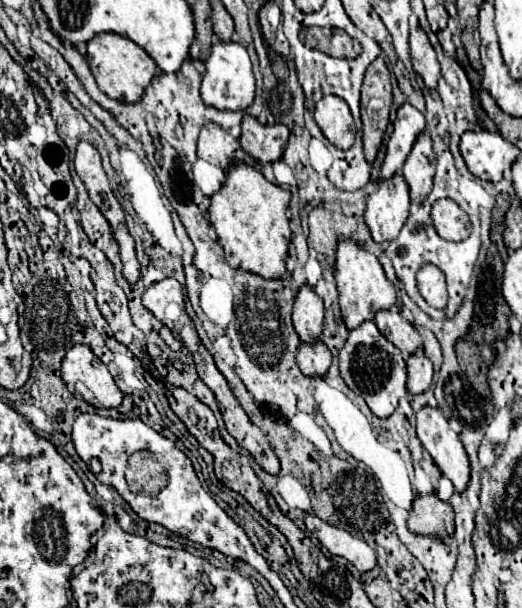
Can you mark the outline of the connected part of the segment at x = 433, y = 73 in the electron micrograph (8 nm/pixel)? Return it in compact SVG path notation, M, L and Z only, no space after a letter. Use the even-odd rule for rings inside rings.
M421 27L411 29L409 45L411 45L413 69L423 77L423 81L429 89L435 89L437 79L441 77L439 61L437 61L437 55L435 55L435 49L429 43L429 37L425 35L425 31Z

